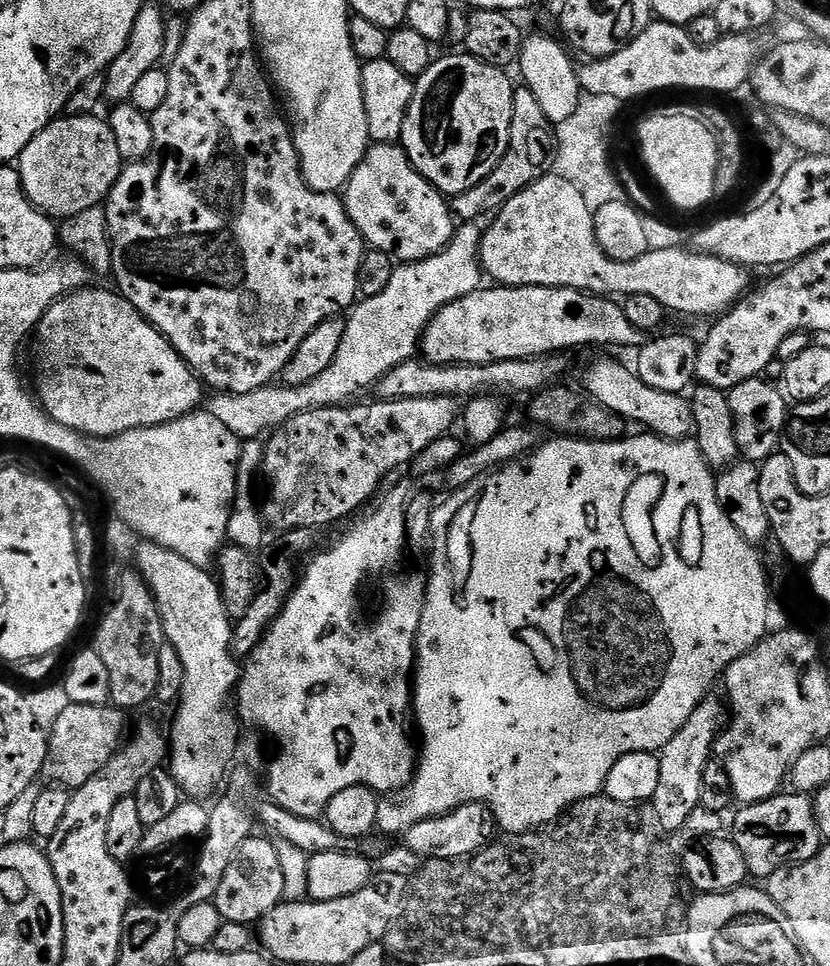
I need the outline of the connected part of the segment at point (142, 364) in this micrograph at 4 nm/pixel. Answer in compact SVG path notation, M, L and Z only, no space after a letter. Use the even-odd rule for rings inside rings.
M89 286L81 288L79 292L70 292L60 300L56 300L54 306L50 306L50 310L46 310L46 314L40 319L34 333L34 341L36 340L37 392L35 392L35 395L38 397L40 407L48 413L48 417L52 419L53 424L61 424L75 432L82 432L85 436L103 437L117 436L126 430L134 430L135 428L149 428L155 424L165 424L197 411L202 404L202 396L200 400L200 391L202 391L200 380L193 374L187 362L177 354L172 343L125 296L120 295L119 291L111 291L107 292L104 288Z

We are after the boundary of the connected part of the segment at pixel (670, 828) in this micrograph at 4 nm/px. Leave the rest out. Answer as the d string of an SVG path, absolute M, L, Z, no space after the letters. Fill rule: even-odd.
M706 698L686 718L686 726L670 738L666 747L660 749L660 769L658 770L658 790L654 790L654 798L650 802L652 813L661 833L676 832L701 807L703 794L703 771L706 764L713 759L716 738L722 731L726 720L726 708L713 698Z

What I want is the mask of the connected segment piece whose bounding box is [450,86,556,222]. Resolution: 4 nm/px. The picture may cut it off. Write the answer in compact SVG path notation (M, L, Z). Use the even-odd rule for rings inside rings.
M517 87L514 91L514 110L512 111L512 121L510 122L510 142L506 154L494 166L494 170L481 184L474 185L470 190L460 192L451 197L450 207L453 217L460 222L480 222L499 212L510 198L514 198L526 186L538 182L543 176L549 175L553 171L556 154L556 130L546 118L542 106L538 106L538 101L534 94L526 87Z

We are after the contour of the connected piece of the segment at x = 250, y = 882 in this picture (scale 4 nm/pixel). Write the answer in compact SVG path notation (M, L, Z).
M253 834L234 854L234 862L222 874L222 883L218 885L214 901L220 919L223 922L238 922L249 926L259 925L274 906L284 900L281 859L278 856L277 845L267 835Z

